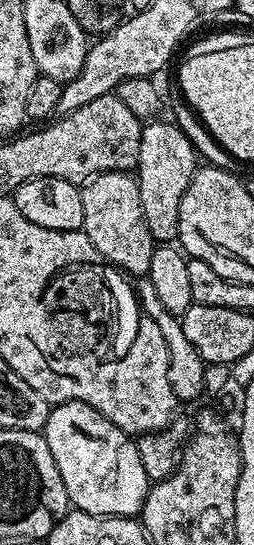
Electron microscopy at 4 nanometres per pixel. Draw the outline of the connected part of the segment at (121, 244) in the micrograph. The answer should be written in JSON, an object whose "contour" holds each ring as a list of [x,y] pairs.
{"contour":[[[100,172],[81,188],[81,197],[83,198],[83,231],[87,234],[87,238],[91,238],[95,250],[99,250],[102,261],[109,263],[110,260],[115,267],[130,272],[133,278],[148,277],[155,241],[143,218],[143,206],[136,179],[128,172]]]}

